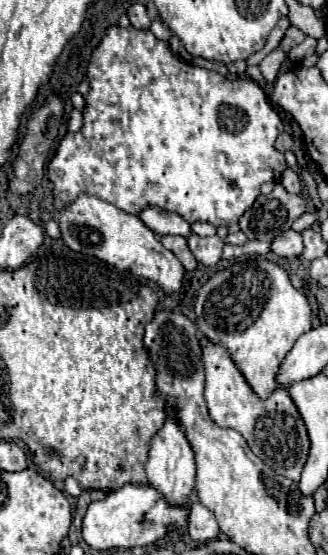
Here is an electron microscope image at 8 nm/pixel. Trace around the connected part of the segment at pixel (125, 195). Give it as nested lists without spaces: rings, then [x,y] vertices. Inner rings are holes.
[[[108,26],[104,32],[104,38],[100,40],[100,44],[94,48],[90,60],[88,60],[88,68],[86,68],[86,76],[88,76],[88,94],[84,94],[84,126],[74,132],[74,134],[66,134],[56,148],[54,158],[48,164],[48,180],[52,182],[52,194],[54,194],[54,210],[64,210],[68,208],[80,194],[92,194],[100,200],[106,200],[114,206],[118,206],[120,210],[128,212],[128,214],[140,214],[146,208],[162,208],[166,212],[176,212],[182,218],[186,218],[188,222],[208,222],[212,226],[230,226],[236,224],[240,220],[240,216],[252,206],[252,202],[256,200],[256,196],[260,194],[260,186],[264,182],[278,182],[280,174],[288,168],[284,154],[278,152],[274,148],[274,142],[278,138],[278,134],[282,132],[282,120],[276,114],[276,110],[268,104],[262,88],[250,80],[250,78],[236,78],[236,80],[228,80],[226,76],[188,64],[184,60],[180,60],[178,56],[174,56],[174,52],[170,50],[168,42],[156,38],[150,30],[138,30],[134,26],[130,28],[120,28],[120,26]]]

